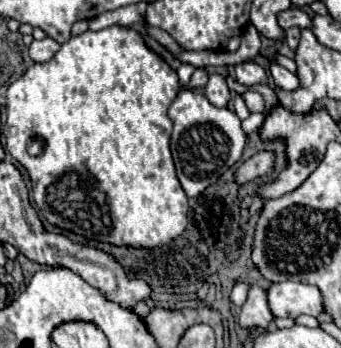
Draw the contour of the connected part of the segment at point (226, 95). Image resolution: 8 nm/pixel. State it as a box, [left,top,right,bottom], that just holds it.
[205,75,231,107]

